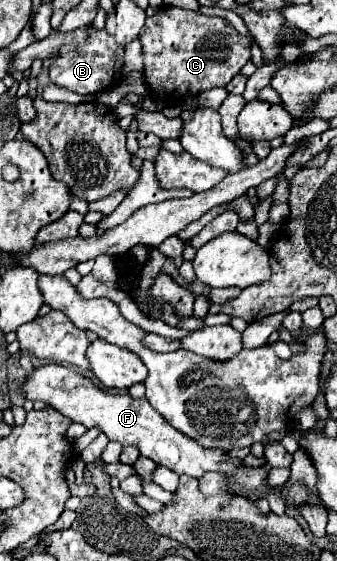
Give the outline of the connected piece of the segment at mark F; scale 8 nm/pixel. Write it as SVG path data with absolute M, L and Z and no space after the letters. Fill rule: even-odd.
M45 364L37 368L29 378L25 378L23 384L25 398L29 400L43 400L45 404L53 406L73 422L81 422L87 428L99 426L109 440L119 442L121 446L137 446L141 456L151 458L159 466L165 466L173 470L175 474L189 474L193 478L201 478L203 472L215 470L215 472L225 472L233 474L233 490L237 494L247 494L253 490L265 492L269 486L265 484L267 470L263 468L249 468L243 470L241 460L229 458L223 450L209 450L193 442L191 438L185 438L181 432L177 432L161 414L149 404L147 398L133 398L129 392L121 394L111 394L107 390L101 390L95 386L87 376L81 376L75 368L61 366L61 364Z

